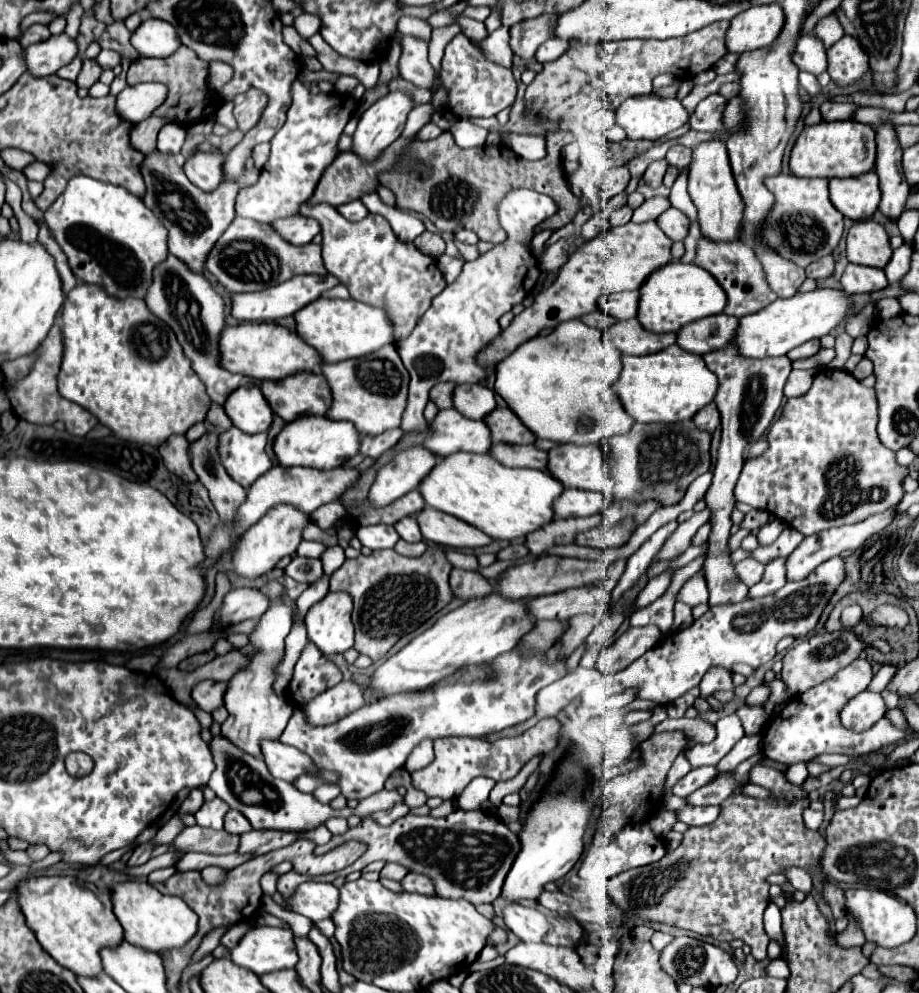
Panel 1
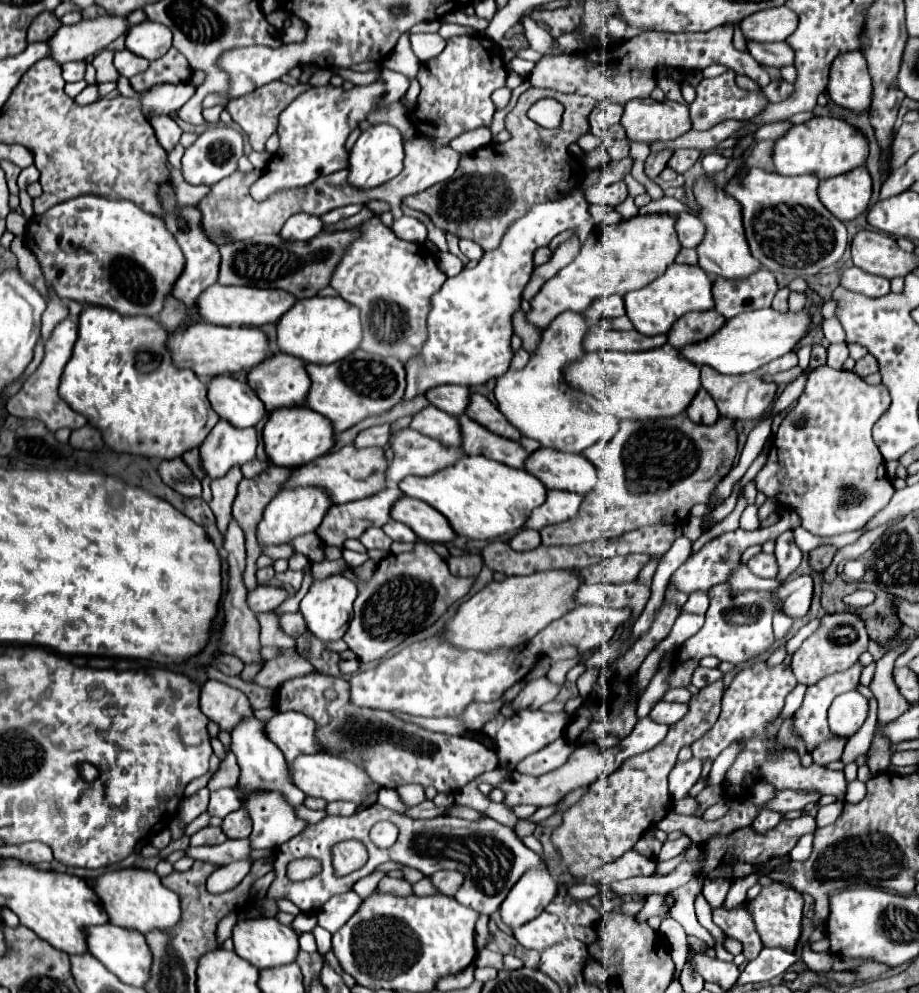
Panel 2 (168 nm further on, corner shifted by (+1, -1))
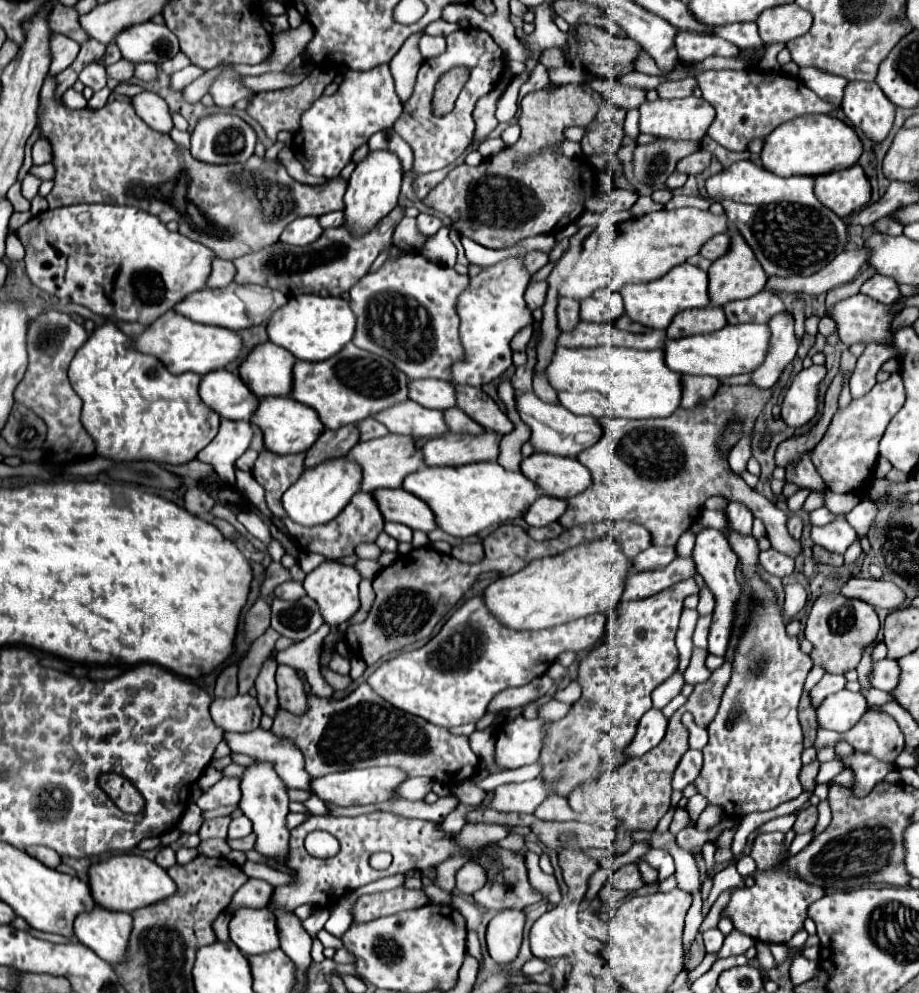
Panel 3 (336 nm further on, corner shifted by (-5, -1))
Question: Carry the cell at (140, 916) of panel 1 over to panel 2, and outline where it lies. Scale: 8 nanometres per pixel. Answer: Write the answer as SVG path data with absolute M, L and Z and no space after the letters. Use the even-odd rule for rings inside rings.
M136 867L106 871L96 879L94 891L100 905L108 913L110 923L114 925L148 933L152 929L168 929L180 921L180 899L174 891L166 889L160 883L160 877L156 875L156 871L136 869Z

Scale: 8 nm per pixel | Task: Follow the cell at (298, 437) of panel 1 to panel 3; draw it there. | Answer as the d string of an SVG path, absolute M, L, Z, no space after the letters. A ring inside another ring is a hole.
M266 397L260 399L260 405L256 413L252 415L252 421L262 429L264 433L264 445L268 451L276 455L296 455L306 453L322 435L324 425L318 419L318 413L310 407L304 407L304 403L290 399L290 397Z

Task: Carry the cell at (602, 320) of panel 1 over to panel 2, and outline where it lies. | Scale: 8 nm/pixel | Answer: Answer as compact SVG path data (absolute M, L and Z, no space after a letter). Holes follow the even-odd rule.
M616 317L616 319L606 319L602 321L600 325L604 327L610 327L610 329L620 329L620 331L630 331L632 329L632 323L628 317Z

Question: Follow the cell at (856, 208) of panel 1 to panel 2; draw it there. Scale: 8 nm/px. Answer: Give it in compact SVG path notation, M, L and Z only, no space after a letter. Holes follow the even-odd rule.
M856 167L850 173L822 179L818 197L822 205L840 221L852 221L866 211L872 195L872 179L866 167Z

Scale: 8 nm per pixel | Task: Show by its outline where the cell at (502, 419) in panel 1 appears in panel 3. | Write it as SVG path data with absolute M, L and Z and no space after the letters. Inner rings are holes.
M456 385L456 399L458 407L472 417L476 423L484 425L484 429L494 431L498 435L512 433L514 423L508 419L508 415L478 387L470 385Z

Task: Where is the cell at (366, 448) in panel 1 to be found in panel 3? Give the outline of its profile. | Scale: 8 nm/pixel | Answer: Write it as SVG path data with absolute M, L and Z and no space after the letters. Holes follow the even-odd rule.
M368 417L368 419L360 421L358 427L360 427L360 441L370 441L370 439L388 435L388 429L384 429L384 425L380 425L374 417Z

